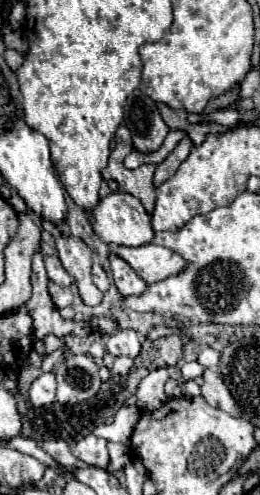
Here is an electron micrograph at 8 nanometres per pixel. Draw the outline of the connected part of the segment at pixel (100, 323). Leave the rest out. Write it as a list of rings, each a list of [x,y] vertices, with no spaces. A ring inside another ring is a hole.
[[[38,249],[32,257],[32,297],[26,301],[26,309],[34,319],[34,337],[44,339],[48,333],[54,333],[58,337],[64,337],[68,333],[74,335],[88,335],[90,329],[98,329],[104,333],[112,333],[116,329],[116,323],[108,317],[96,317],[88,321],[64,321],[52,303],[48,295],[48,275],[44,269],[44,253]]]

